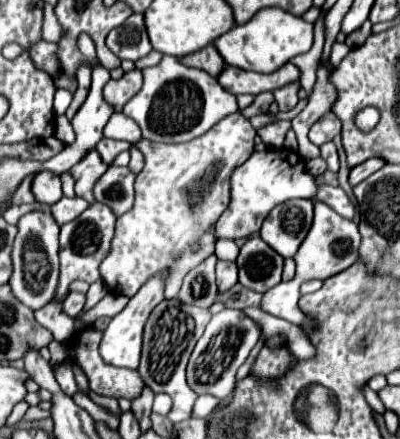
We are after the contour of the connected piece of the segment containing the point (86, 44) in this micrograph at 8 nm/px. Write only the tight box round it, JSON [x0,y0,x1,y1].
[79,35,97,63]

